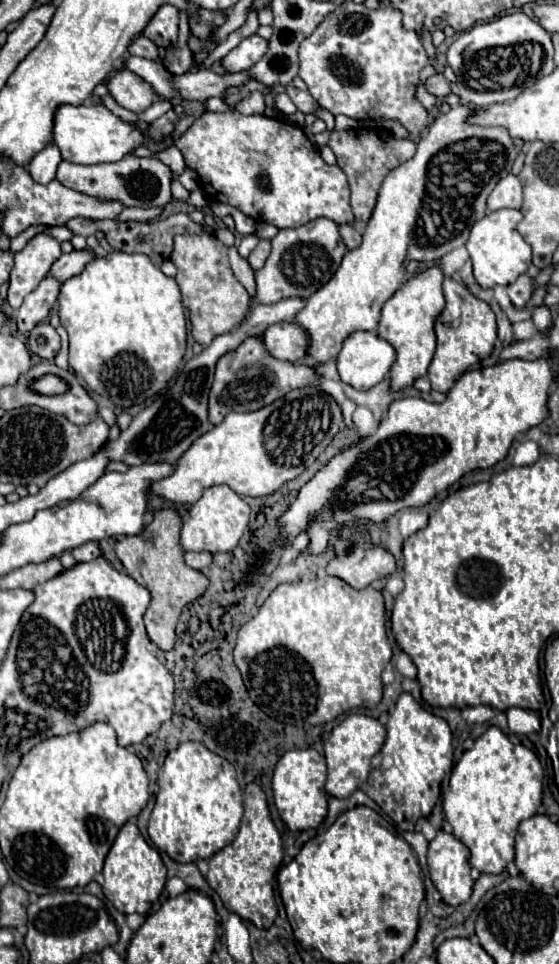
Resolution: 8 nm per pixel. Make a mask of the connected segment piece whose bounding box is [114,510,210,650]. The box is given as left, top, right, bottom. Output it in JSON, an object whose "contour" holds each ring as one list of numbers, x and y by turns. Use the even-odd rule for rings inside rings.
{"contour":[[160,510,154,514,154,520,138,536,124,536,114,546,116,556,124,564,126,572,152,594,152,602,144,614,144,624,150,640,162,650,172,650,176,642,176,622,182,608,200,598,208,588,208,578,184,564,184,550,180,546,180,516,174,510]]}

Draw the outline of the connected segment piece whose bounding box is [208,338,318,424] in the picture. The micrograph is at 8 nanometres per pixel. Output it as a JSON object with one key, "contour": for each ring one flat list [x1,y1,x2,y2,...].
{"contour":[[248,338,234,352,228,352,218,360,216,378,210,390,208,418,212,424,220,424,228,412,254,412,282,398,290,390,316,384,318,374,314,372,312,366,308,364,294,366,290,362,276,360,266,352,264,342,260,338]]}

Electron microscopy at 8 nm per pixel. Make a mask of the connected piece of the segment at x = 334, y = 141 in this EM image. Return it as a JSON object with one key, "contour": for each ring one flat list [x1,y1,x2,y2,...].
{"contour":[[356,128,356,130,344,130,344,132,334,130,330,134,328,146,336,154,338,166,348,176,348,184,352,190,352,198,350,198,352,212,354,212,356,220,360,220,364,224,372,216,372,208,376,206,376,196,378,196,384,176,392,168,398,168,400,164,404,164,404,160,410,160,416,152,416,144,412,140,396,140,394,136,390,136,388,132,382,132,378,128]]}

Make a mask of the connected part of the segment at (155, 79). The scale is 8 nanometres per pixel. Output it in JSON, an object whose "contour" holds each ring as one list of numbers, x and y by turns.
{"contour":[[126,56,124,60,126,60,126,68,132,70,134,74,138,74,140,78,144,78,148,84,152,84,152,88,158,92,158,96,162,96,162,98,178,96,178,92,170,84,170,74,162,66,162,62,154,62,154,60,146,60,146,58,138,58,138,56]]}

